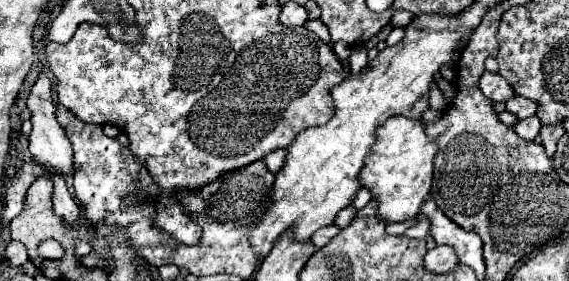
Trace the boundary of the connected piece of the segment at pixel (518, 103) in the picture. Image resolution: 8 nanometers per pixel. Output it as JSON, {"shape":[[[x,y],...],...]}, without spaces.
{"shape":[[[514,97],[514,99],[510,99],[506,103],[506,109],[510,113],[514,113],[518,119],[528,119],[528,117],[532,117],[536,113],[538,105],[534,105],[534,101],[530,101],[526,97]]]}

